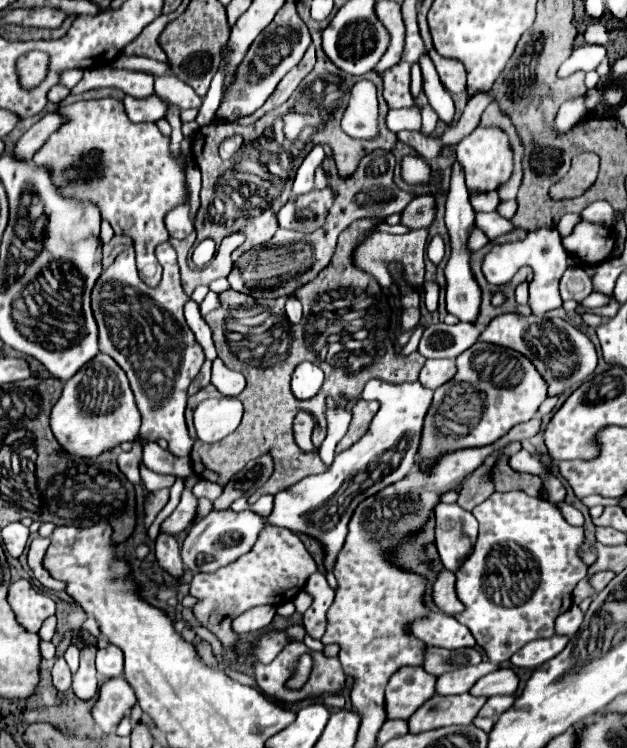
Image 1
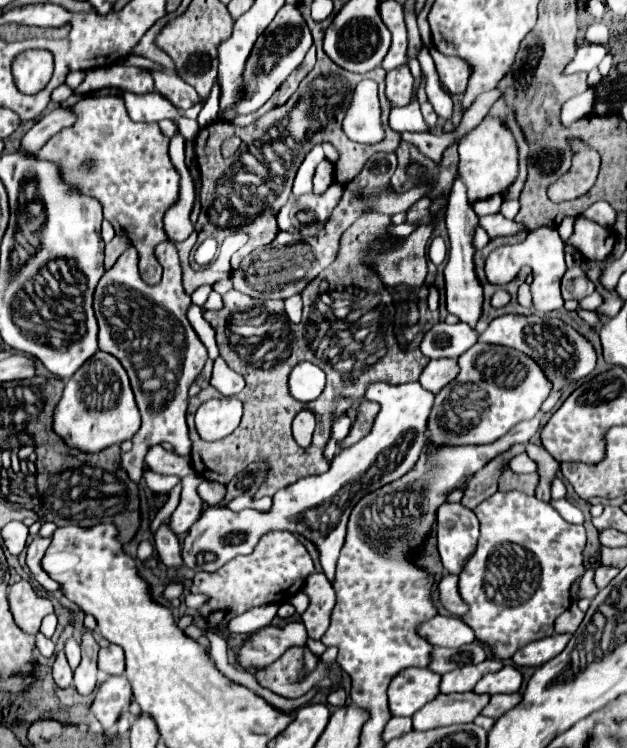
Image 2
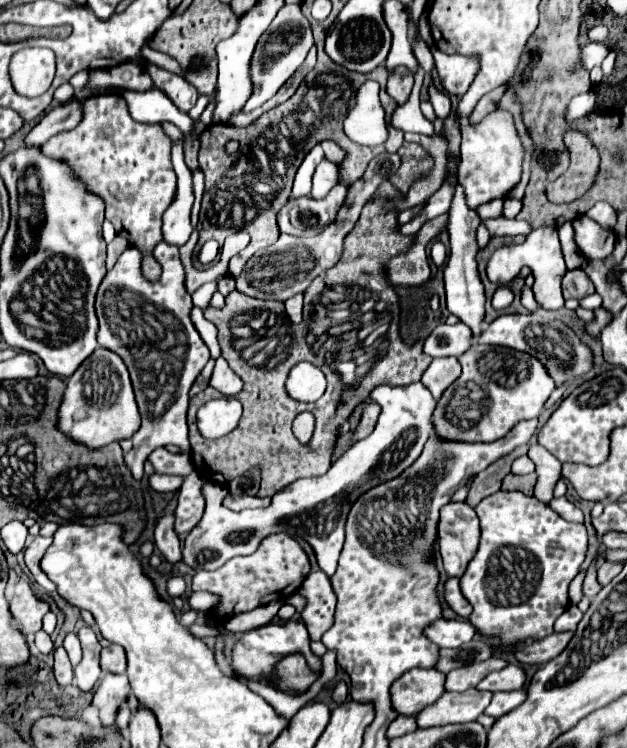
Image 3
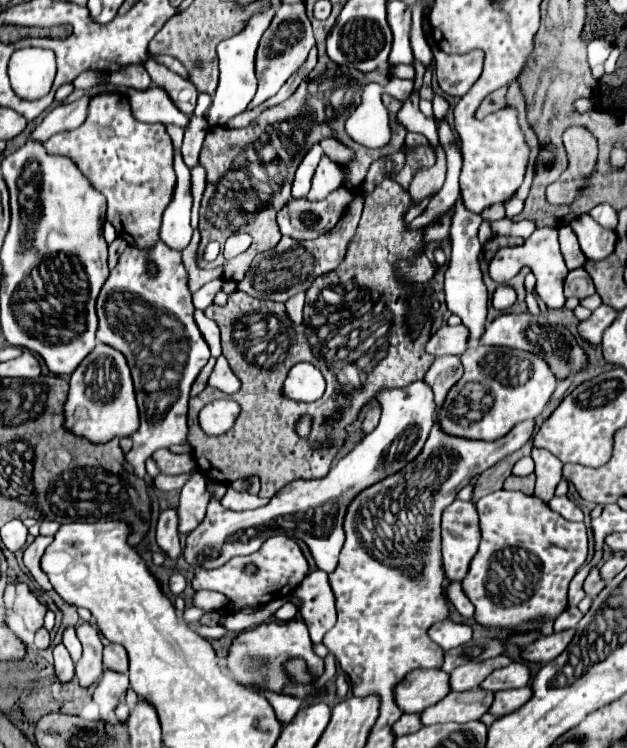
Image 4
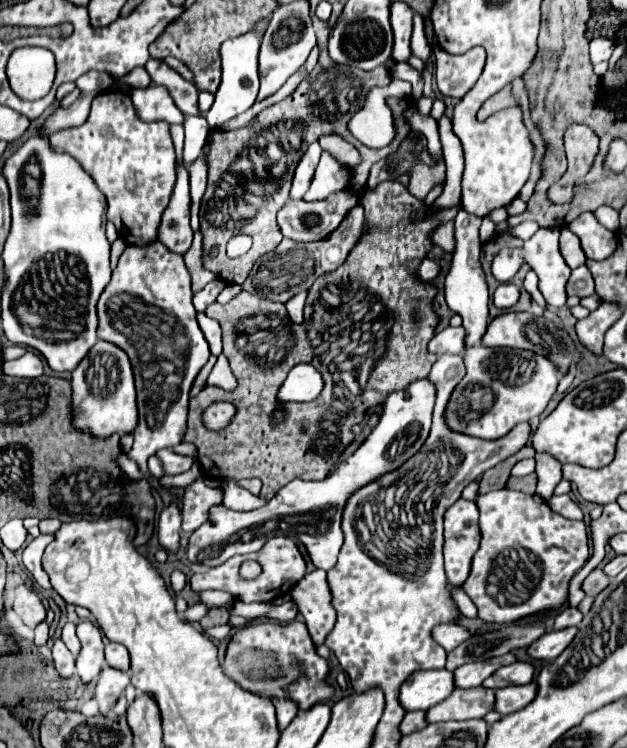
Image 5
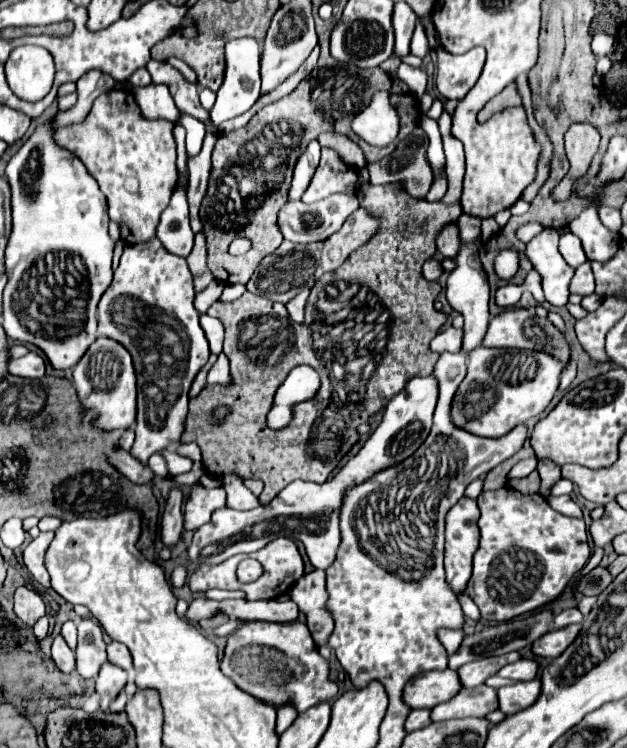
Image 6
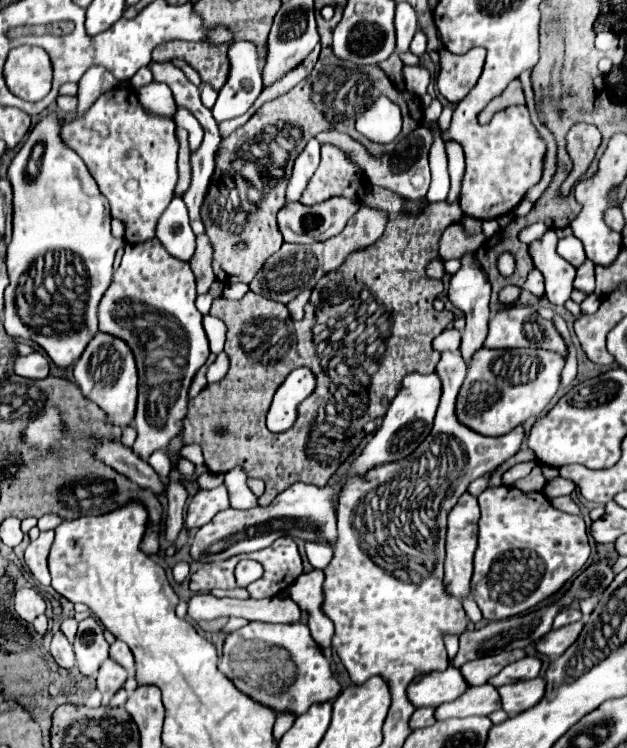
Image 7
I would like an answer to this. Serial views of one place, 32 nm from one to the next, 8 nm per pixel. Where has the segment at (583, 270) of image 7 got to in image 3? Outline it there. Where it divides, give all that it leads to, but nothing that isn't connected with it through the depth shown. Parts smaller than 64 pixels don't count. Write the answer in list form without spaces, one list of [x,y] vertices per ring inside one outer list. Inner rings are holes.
[[[574,268],[574,270],[568,270],[564,280],[562,280],[562,292],[564,292],[564,298],[576,298],[576,300],[582,300],[584,296],[592,294],[594,292],[594,284],[592,280],[586,276],[584,270],[580,268]]]

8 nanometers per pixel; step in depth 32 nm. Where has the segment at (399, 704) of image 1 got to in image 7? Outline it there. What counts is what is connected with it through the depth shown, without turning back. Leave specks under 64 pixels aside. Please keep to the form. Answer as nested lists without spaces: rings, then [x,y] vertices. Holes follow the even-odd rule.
[[[446,668],[444,672],[430,672],[414,678],[408,684],[408,700],[414,708],[444,704],[448,700],[454,700],[464,692],[468,684],[464,684],[464,678],[460,676],[458,668]]]

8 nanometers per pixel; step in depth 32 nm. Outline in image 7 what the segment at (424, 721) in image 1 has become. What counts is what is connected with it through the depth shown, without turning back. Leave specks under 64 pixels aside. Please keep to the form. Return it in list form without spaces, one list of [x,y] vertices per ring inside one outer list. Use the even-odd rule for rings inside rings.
[[[490,684],[468,688],[462,696],[452,702],[444,702],[434,710],[436,720],[466,718],[466,716],[488,716],[500,708],[498,690]]]

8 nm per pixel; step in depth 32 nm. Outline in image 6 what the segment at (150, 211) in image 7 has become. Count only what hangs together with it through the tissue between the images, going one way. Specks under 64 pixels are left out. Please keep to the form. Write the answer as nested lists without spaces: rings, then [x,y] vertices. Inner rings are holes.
[[[126,88],[100,94],[88,118],[82,124],[56,130],[54,140],[60,148],[78,156],[98,182],[108,200],[110,220],[122,228],[122,240],[126,244],[142,244],[156,238],[160,214],[176,188],[176,144],[172,138],[172,124],[168,124],[168,120],[144,120],[130,96],[132,92]]]

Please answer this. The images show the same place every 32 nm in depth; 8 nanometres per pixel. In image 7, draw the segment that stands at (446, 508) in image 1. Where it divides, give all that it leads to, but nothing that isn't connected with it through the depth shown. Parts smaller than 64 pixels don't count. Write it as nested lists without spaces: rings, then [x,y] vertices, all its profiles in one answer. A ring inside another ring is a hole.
[[[468,492],[462,494],[458,504],[448,514],[448,532],[446,532],[446,562],[444,562],[444,584],[446,590],[458,598],[470,596],[470,578],[472,578],[472,556],[478,546],[478,518],[480,508],[474,496]]]

